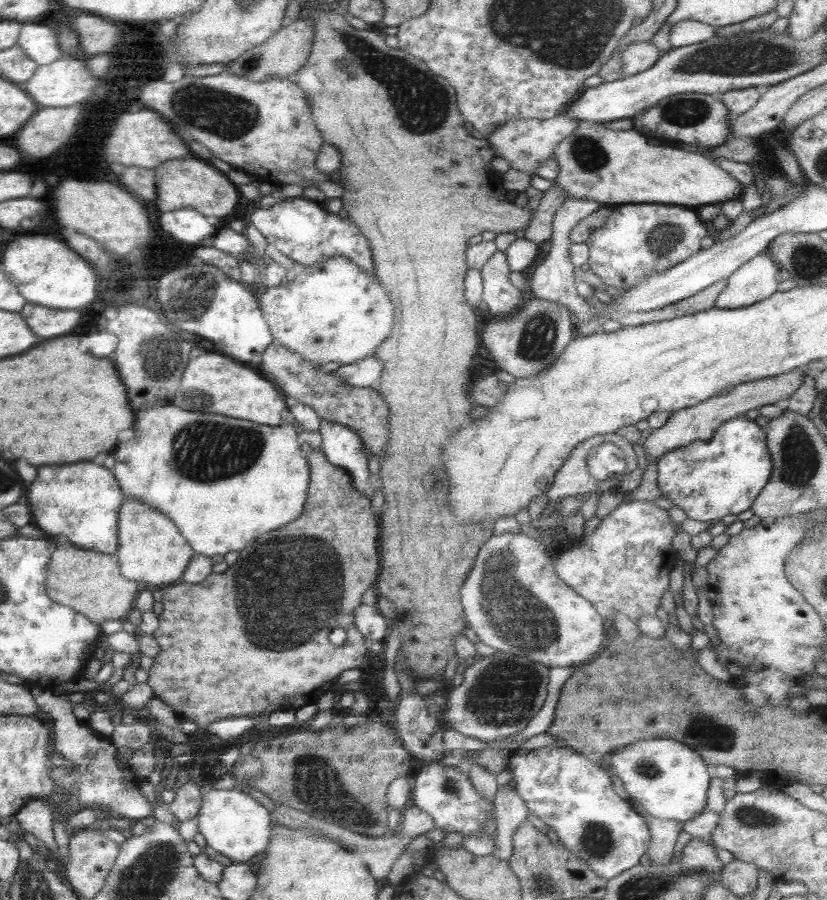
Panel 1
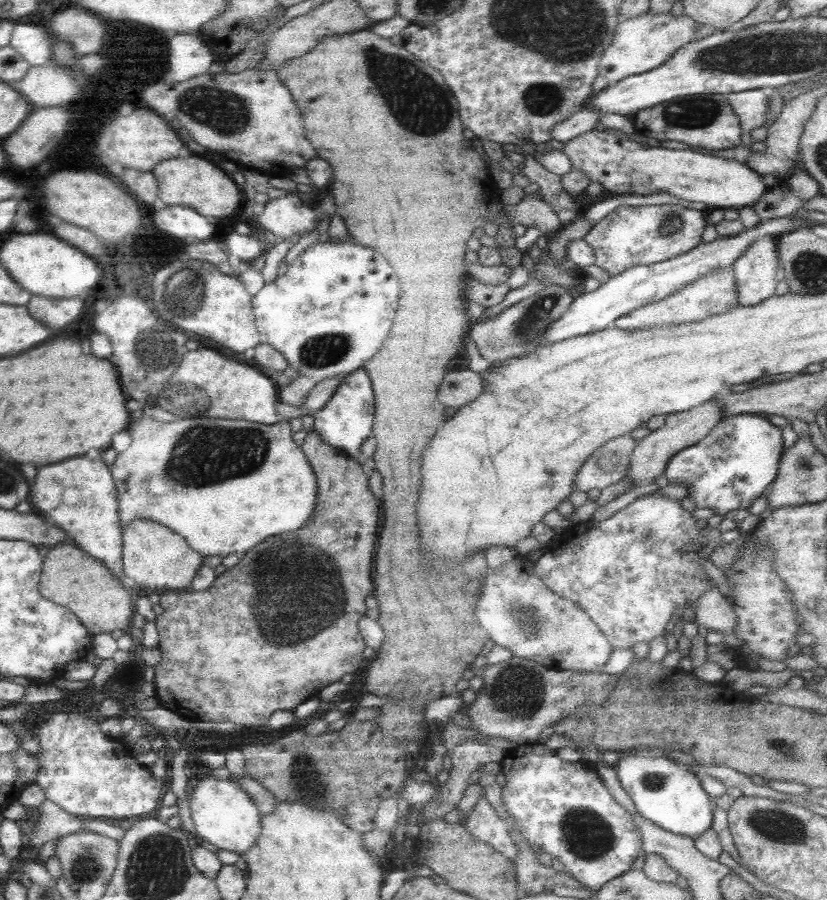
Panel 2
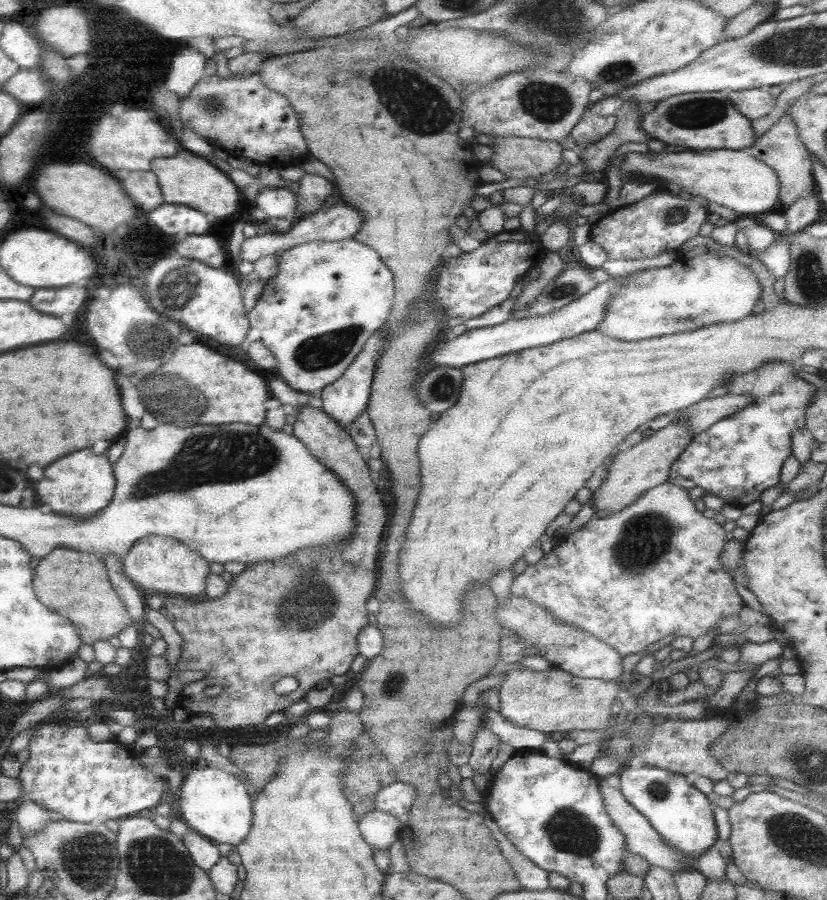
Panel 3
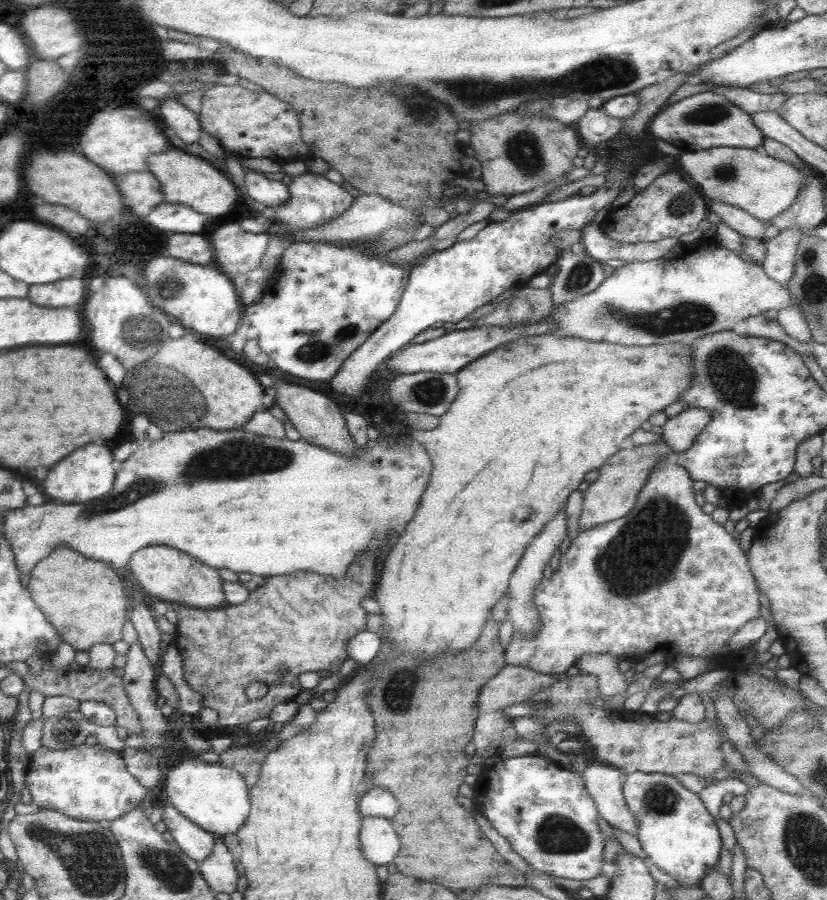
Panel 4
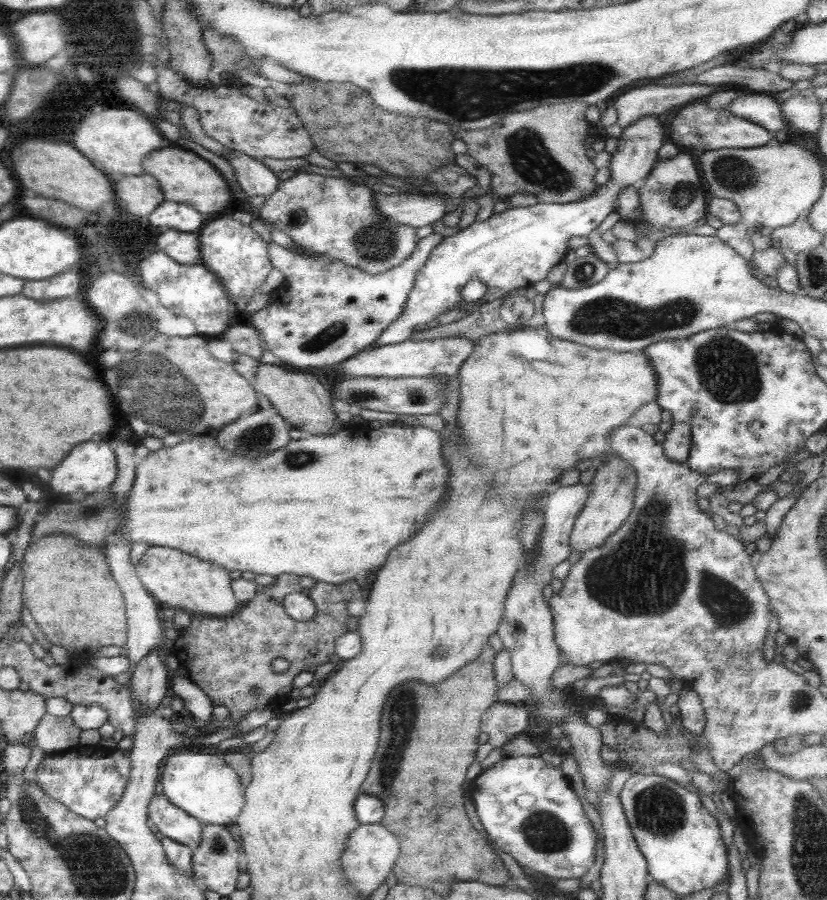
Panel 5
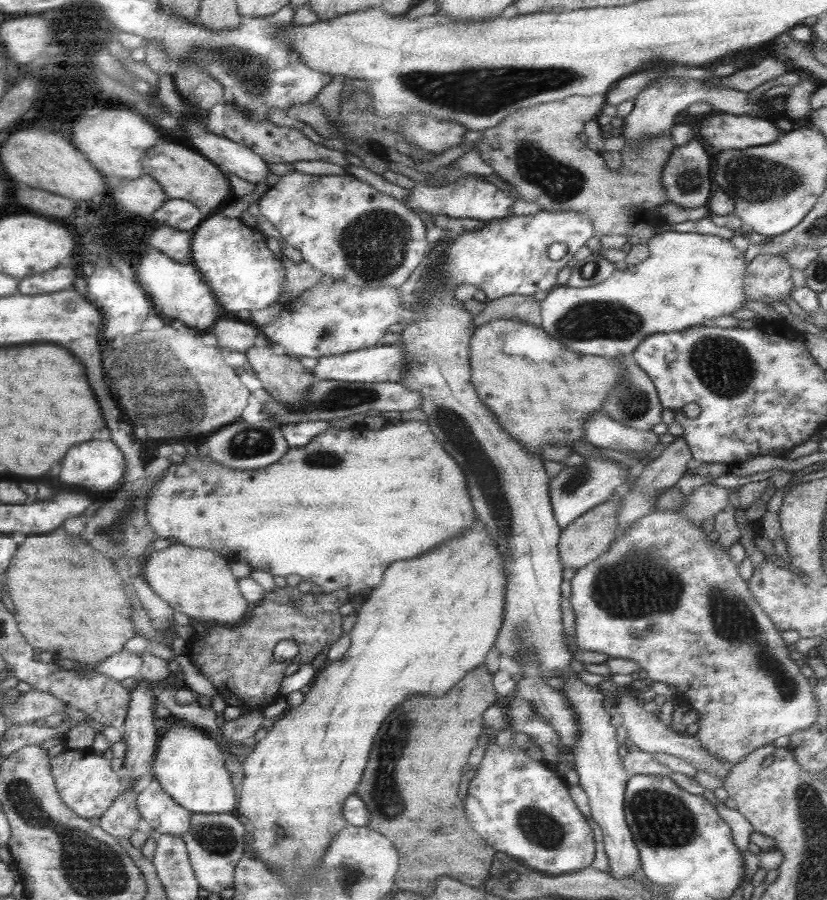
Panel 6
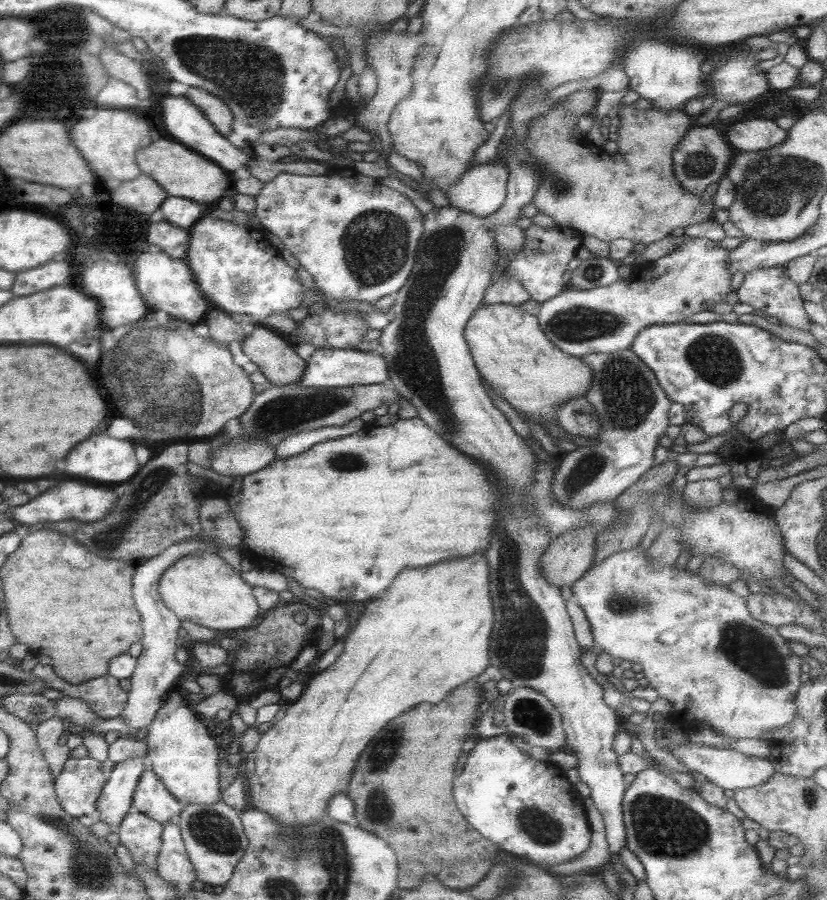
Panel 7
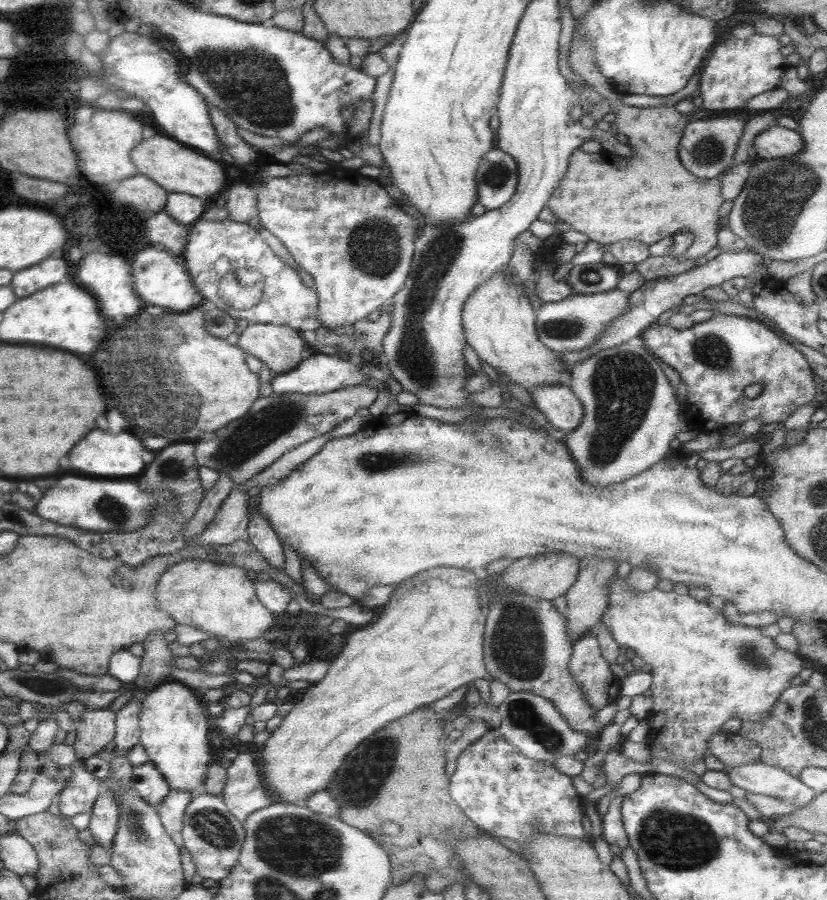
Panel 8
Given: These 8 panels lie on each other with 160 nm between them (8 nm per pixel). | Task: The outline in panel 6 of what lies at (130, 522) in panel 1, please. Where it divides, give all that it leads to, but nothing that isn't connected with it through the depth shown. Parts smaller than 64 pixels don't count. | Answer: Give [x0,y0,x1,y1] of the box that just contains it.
[137,544,250,625]

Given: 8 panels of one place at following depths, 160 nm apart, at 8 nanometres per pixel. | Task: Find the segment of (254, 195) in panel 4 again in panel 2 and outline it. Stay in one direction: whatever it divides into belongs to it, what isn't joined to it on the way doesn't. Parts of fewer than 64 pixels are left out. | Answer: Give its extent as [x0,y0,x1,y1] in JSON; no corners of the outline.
[250,192,318,240]

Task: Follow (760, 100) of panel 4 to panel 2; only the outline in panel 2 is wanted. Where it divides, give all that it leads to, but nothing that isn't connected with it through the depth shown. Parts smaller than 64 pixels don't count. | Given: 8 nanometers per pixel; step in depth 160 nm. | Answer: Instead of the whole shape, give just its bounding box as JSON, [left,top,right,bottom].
[724,89,769,145]

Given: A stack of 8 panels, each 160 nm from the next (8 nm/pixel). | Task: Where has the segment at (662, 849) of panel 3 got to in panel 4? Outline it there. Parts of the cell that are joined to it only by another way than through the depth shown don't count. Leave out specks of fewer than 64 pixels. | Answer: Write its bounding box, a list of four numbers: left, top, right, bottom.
[579,759,636,836]

